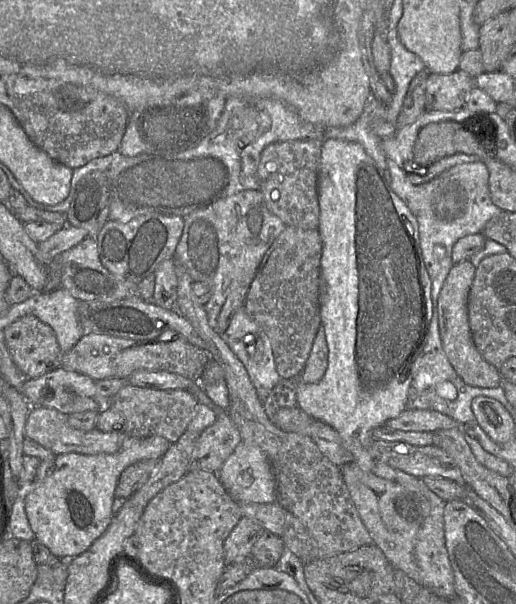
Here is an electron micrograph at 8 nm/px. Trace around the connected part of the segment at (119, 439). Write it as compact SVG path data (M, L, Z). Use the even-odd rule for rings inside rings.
M32 407L25 425L25 436L49 449L55 455L68 453L114 454L122 448L127 437L126 431L125 433L106 433L97 428L87 432L75 429L69 425L68 415L46 407Z

